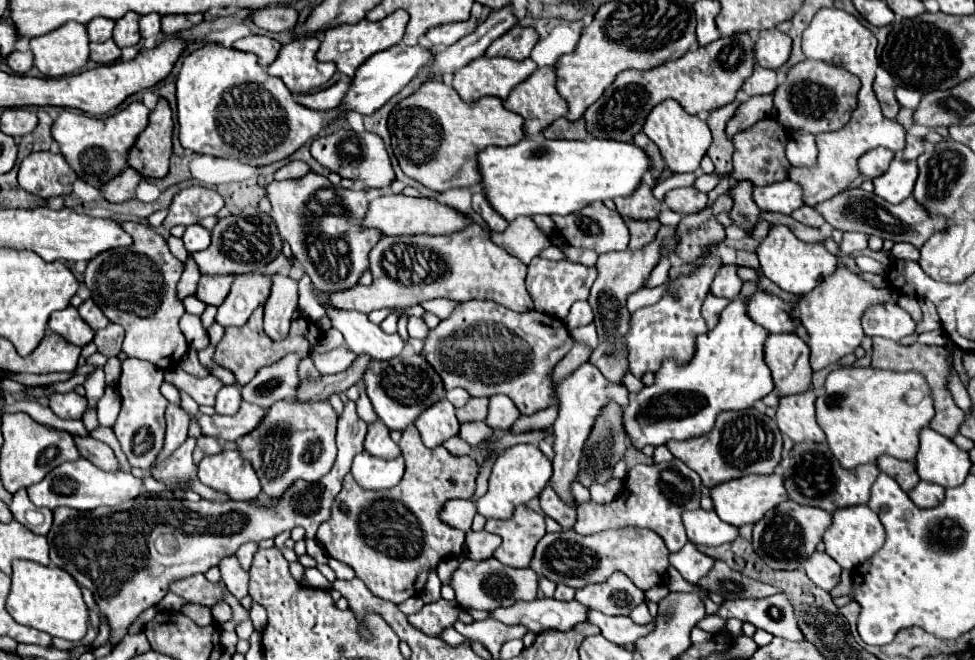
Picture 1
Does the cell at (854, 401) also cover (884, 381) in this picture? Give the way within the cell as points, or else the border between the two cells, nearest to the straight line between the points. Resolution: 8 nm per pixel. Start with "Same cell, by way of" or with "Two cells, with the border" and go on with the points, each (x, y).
Same cell, by way of (867, 386)

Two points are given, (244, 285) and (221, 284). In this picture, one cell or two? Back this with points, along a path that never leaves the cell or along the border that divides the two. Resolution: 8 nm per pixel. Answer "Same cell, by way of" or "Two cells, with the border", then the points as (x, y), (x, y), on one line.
Two cells, with the border (218, 307), (226, 300), (226, 297), (229, 295), (229, 292), (231, 291), (233, 282), (240, 275)

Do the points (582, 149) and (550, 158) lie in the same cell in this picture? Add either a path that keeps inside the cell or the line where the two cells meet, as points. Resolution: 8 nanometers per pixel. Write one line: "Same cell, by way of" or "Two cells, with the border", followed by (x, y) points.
Same cell, by way of (566, 160)

